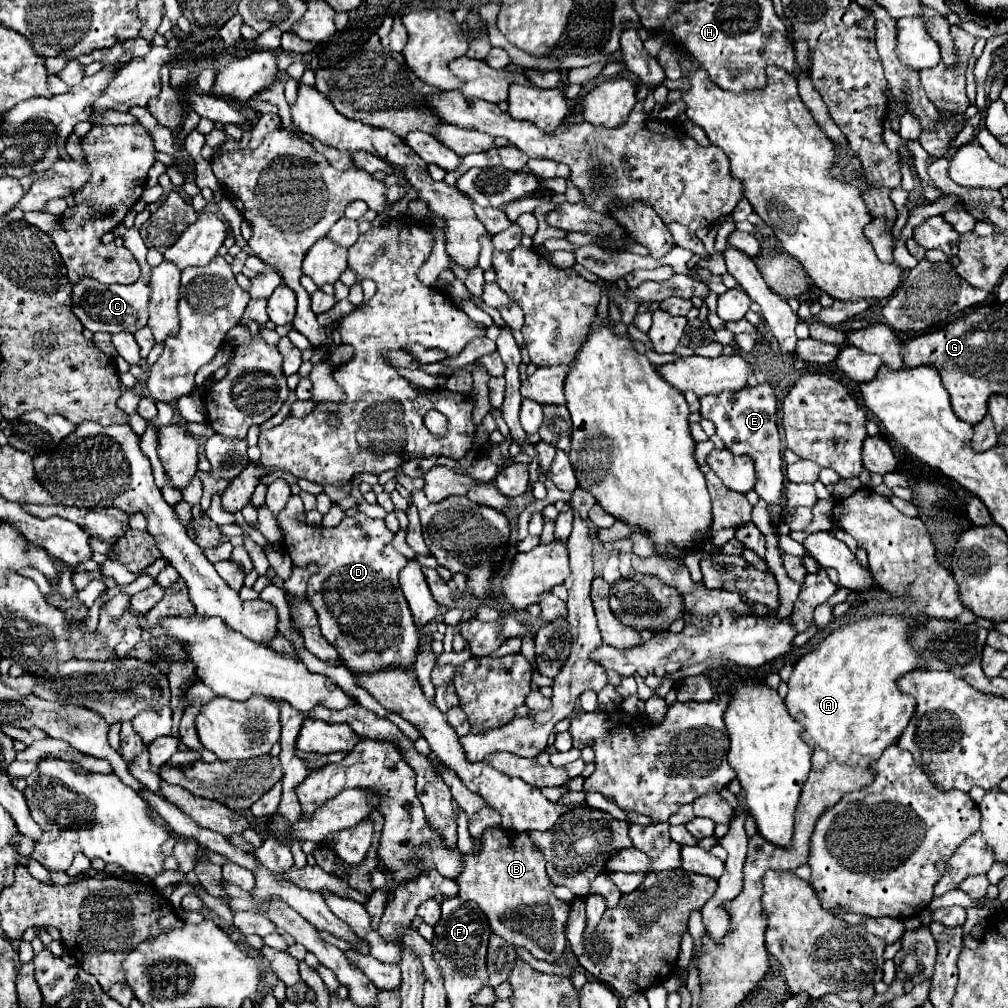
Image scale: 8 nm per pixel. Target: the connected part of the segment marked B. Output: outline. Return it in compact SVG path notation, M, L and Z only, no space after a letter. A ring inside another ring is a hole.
M488 827L482 833L482 853L466 855L466 867L456 879L460 885L458 897L474 901L484 911L492 933L512 943L526 947L538 961L556 963L566 947L566 919L570 903L554 895L554 885L546 873L544 857L530 841L528 833L512 833L500 827Z

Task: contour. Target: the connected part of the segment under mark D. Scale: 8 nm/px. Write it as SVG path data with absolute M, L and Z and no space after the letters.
M292 495L284 511L278 515L278 525L284 531L284 547L290 553L294 565L298 567L304 567L308 563L318 565L318 573L314 573L308 581L308 599L312 601L318 613L322 635L328 639L328 643L336 647L340 659L354 673L374 673L386 667L412 669L418 655L420 629L412 619L412 613L398 585L398 573L404 569L408 559L392 547L394 533L386 529L382 519L370 519L364 513L344 517L336 527L302 525L294 521L294 515L300 511L304 511L302 499L298 495Z

